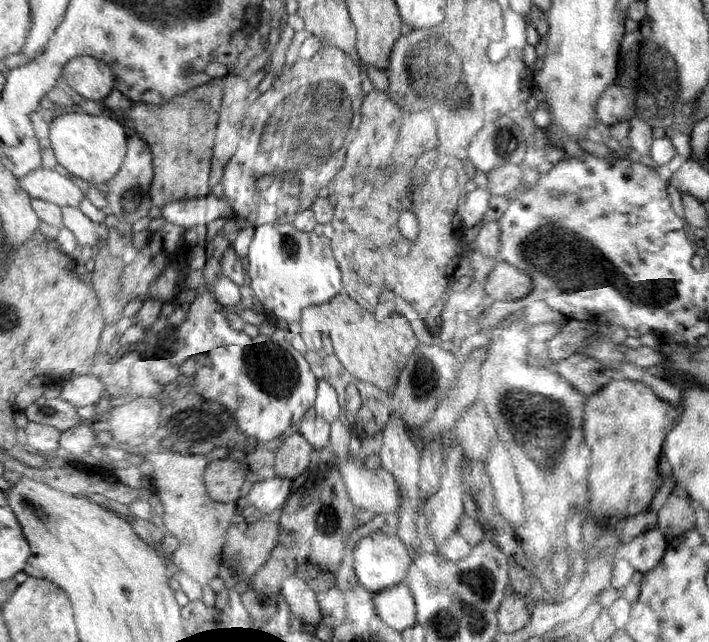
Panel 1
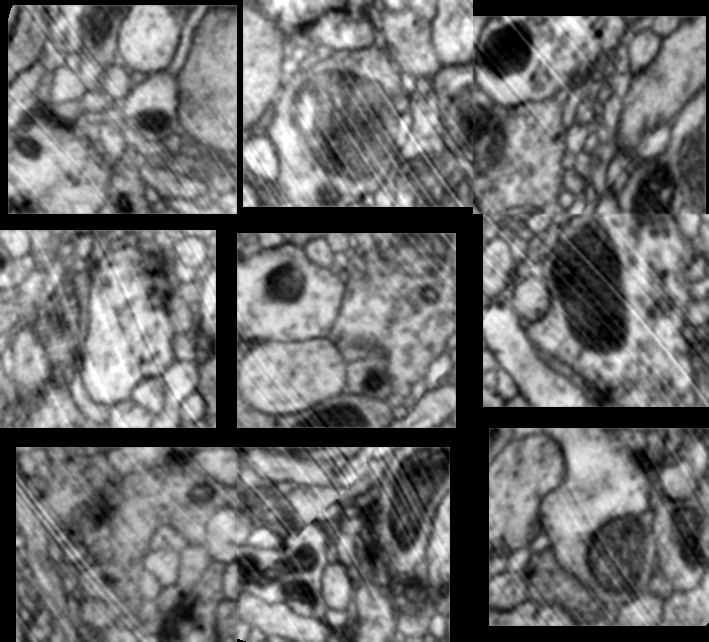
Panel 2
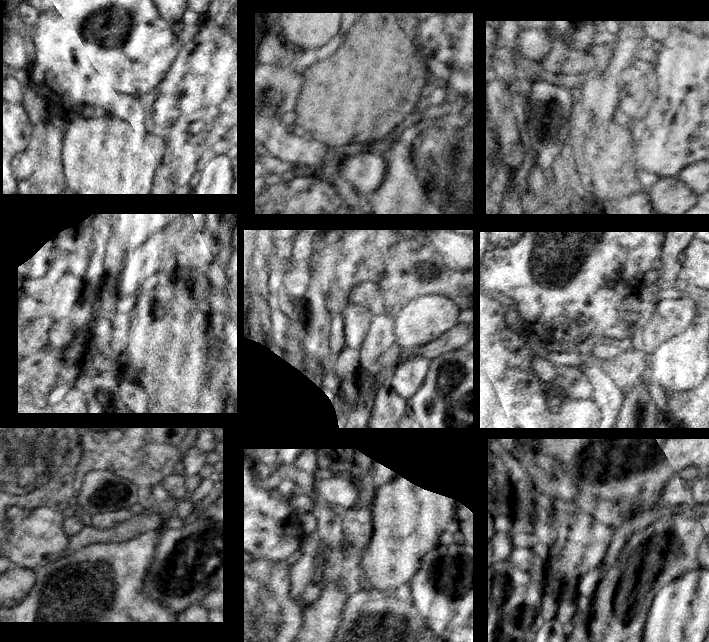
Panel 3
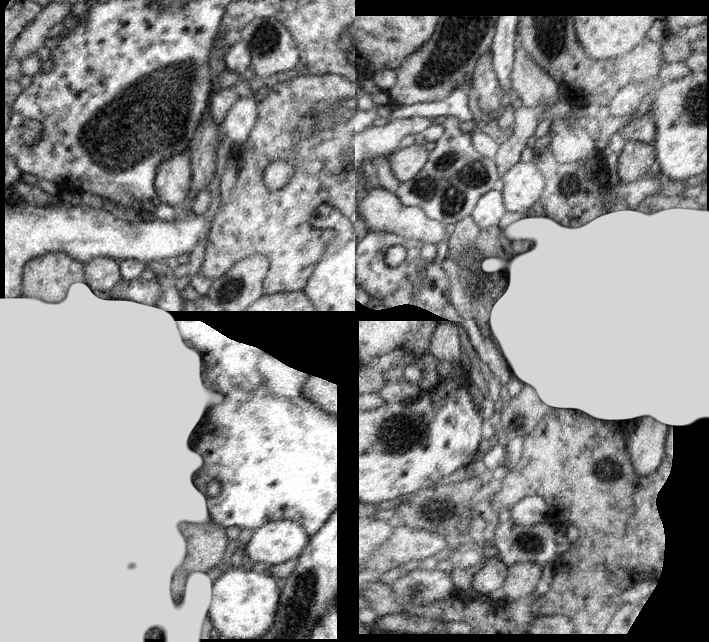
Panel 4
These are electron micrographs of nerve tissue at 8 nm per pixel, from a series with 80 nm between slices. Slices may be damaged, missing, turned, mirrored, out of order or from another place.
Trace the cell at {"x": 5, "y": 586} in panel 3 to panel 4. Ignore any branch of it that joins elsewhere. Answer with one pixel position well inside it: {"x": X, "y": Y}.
{"x": 171, "y": 182}

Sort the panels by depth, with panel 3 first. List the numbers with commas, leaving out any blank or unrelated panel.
3, 2, 4, 1

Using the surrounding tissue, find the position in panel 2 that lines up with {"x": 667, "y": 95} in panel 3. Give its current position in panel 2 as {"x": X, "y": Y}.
{"x": 95, "y": 316}

